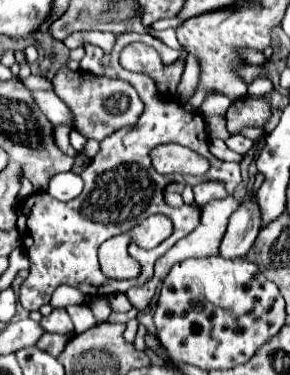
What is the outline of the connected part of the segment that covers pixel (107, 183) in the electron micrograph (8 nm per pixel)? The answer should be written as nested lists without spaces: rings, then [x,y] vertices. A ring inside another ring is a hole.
[[[125,33],[125,35],[117,35],[117,41],[115,41],[113,51],[111,51],[111,65],[109,65],[109,69],[103,69],[99,65],[103,51],[95,45],[85,47],[85,57],[81,59],[81,69],[89,71],[93,75],[105,73],[107,77],[129,81],[137,89],[141,99],[145,101],[145,111],[139,117],[137,125],[127,127],[127,129],[119,129],[117,133],[113,133],[101,141],[99,153],[89,163],[89,167],[81,173],[81,177],[85,181],[85,189],[77,199],[73,199],[69,203],[61,203],[61,201],[53,199],[49,193],[33,193],[25,201],[25,203],[31,203],[31,211],[27,217],[29,233],[21,233],[21,235],[23,235],[27,257],[31,261],[31,273],[21,283],[19,303],[27,311],[39,311],[41,305],[47,305],[51,301],[53,291],[59,285],[73,285],[73,287],[81,287],[85,291],[97,291],[105,285],[111,285],[111,291],[121,291],[121,293],[125,293],[131,287],[143,285],[145,281],[149,281],[153,277],[153,265],[161,257],[161,253],[165,253],[165,249],[145,251],[145,249],[139,249],[137,245],[131,245],[129,255],[137,257],[137,263],[141,265],[141,277],[137,277],[135,281],[105,281],[105,275],[101,273],[99,259],[97,259],[97,247],[103,241],[107,241],[109,237],[129,231],[131,227],[139,225],[143,219],[147,219],[149,215],[155,215],[155,213],[171,217],[171,223],[175,227],[175,241],[185,237],[189,231],[193,231],[199,225],[199,219],[179,219],[179,209],[167,207],[163,201],[163,191],[173,181],[175,183],[183,182],[192,187],[203,183],[205,180],[223,181],[229,195],[233,195],[235,187],[241,181],[241,173],[239,173],[237,163],[227,163],[227,161],[221,161],[215,155],[211,155],[209,137],[205,131],[205,121],[199,113],[185,111],[179,101],[171,99],[171,95],[163,95],[157,89],[157,83],[153,81],[153,77],[125,71],[119,65],[119,53],[127,43],[133,43],[133,41],[147,43],[153,49],[157,49],[161,61],[165,61],[167,65],[179,57],[179,53],[175,49],[167,47],[163,41],[159,41],[151,35]],[[169,141],[179,141],[179,145],[185,145],[185,147],[201,153],[203,157],[207,157],[211,161],[209,173],[203,177],[163,177],[163,175],[155,173],[155,169],[151,167],[149,151],[155,145],[169,143]]]

